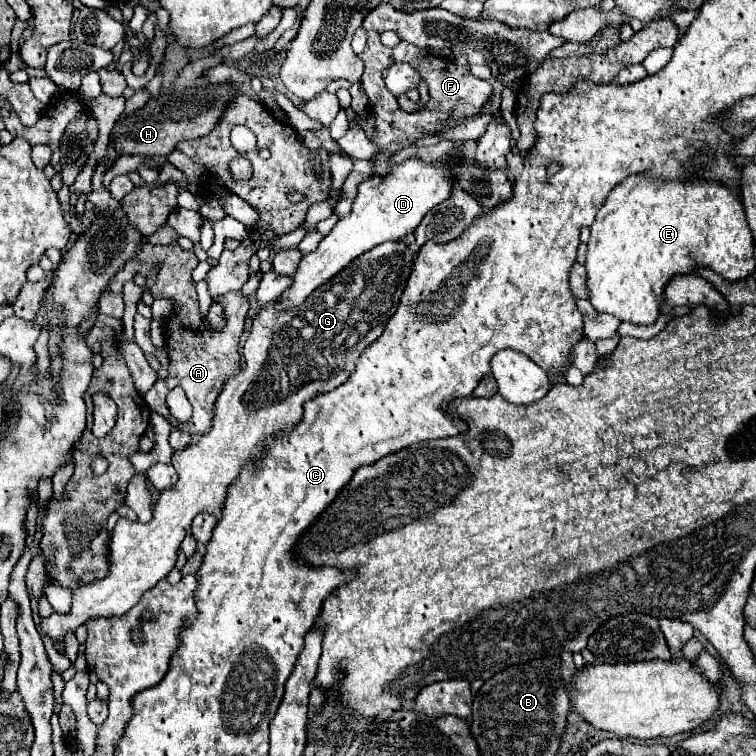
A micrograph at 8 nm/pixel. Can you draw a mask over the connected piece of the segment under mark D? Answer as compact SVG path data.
M412 157L400 165L390 165L386 173L380 177L370 177L358 185L358 195L352 203L352 211L348 217L342 217L334 229L322 239L322 243L298 265L298 271L292 275L292 287L284 291L284 307L296 307L306 301L306 297L318 289L322 283L332 279L338 271L342 271L350 261L370 251L372 247L384 241L398 241L420 225L422 217L446 201L454 189L454 173L450 167L424 163L418 157Z

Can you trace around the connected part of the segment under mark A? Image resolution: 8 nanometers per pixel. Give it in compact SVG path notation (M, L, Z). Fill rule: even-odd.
M144 241L138 249L138 255L128 261L128 265L124 269L120 269L120 273L116 273L116 277L134 277L136 273L144 273L148 275L148 271L152 269L152 259L162 259L162 269L158 271L158 281L150 287L154 299L168 299L174 303L174 311L172 315L164 321L164 335L166 335L166 347L170 353L170 363L168 363L168 379L166 381L156 381L152 385L152 389L144 395L144 401L148 403L148 407L156 413L160 413L164 419L168 419L168 423L180 431L188 431L190 435L204 435L208 433L210 425L212 425L212 407L216 397L220 395L220 391L224 389L224 383L236 375L240 371L240 355L238 355L238 341L244 329L244 319L248 313L248 297L242 295L240 291L236 293L226 293L224 297L216 297L214 301L222 305L224 309L224 317L226 317L226 325L222 329L212 329L206 315L202 315L200 307L198 307L198 297L196 297L196 289L194 289L194 281L192 281L192 273L194 267L198 265L198 259L194 259L194 255L184 255L182 247L176 245L152 245L148 241ZM174 387L182 387L186 391L188 401L194 407L192 417L186 423L176 421L166 403L164 397L170 389Z

